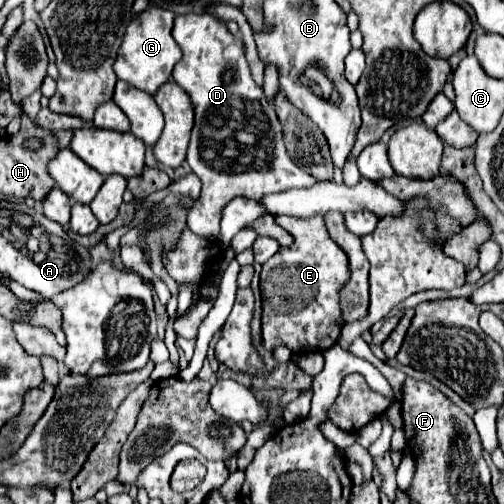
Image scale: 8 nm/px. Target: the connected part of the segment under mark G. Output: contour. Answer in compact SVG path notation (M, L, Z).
M148 7L142 13L136 13L130 25L126 27L126 35L122 39L118 57L114 61L114 73L118 79L128 81L130 85L154 95L162 83L170 79L170 73L174 65L180 61L180 47L172 37L172 21L174 13L160 9L160 7Z

